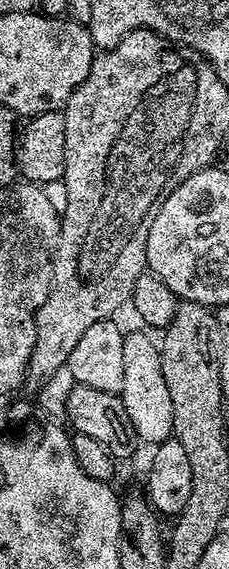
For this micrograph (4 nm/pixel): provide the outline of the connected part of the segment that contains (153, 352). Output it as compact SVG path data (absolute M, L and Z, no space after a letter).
M125 333L122 344L122 388L120 399L128 417L129 427L137 439L151 444L165 442L173 437L174 404L170 404L170 391L166 389L166 376L162 376L160 348L144 334Z

